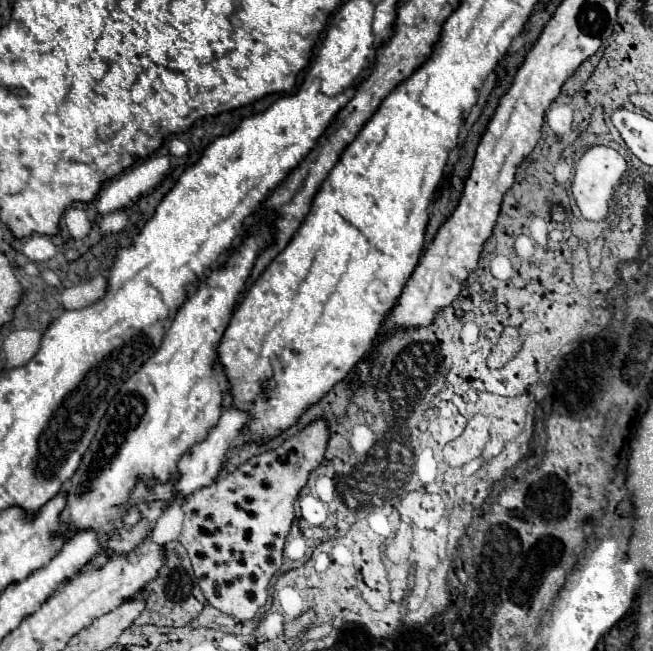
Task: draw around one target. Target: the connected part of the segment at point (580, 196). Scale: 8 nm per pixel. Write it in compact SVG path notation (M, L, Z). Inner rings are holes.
M593 146L591 150L587 150L581 156L581 160L575 166L575 178L573 178L571 192L573 192L575 202L585 220L603 220L607 216L609 200L611 200L617 184L621 182L625 170L627 170L625 158L609 146Z

